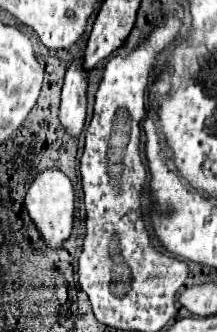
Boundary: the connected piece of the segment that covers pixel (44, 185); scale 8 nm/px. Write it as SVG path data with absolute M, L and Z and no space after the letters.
M48 168L48 170L42 170L36 174L32 184L28 186L24 206L26 206L32 222L40 230L42 238L46 238L46 244L58 246L60 242L64 242L70 236L72 220L74 220L74 190L72 190L70 178L64 172L60 172L58 168Z

